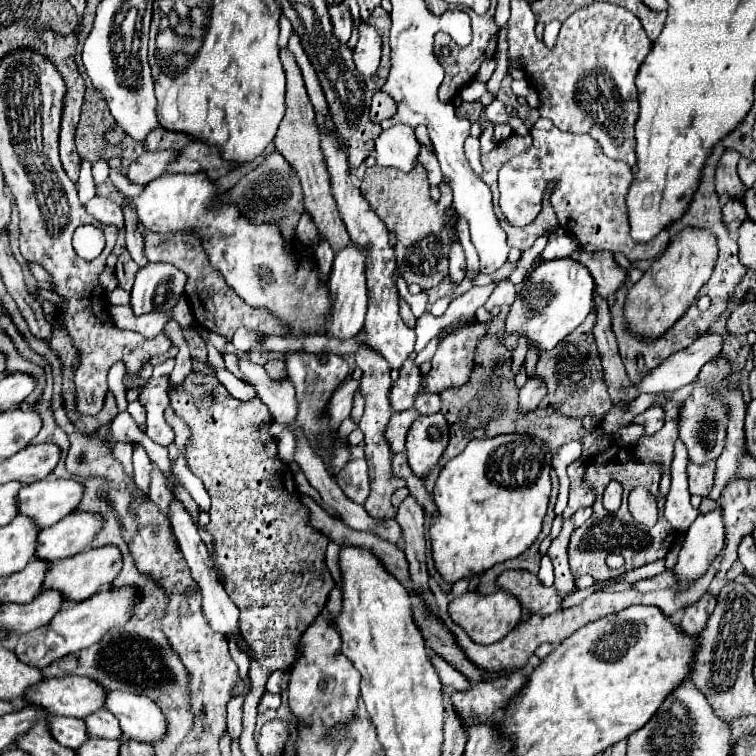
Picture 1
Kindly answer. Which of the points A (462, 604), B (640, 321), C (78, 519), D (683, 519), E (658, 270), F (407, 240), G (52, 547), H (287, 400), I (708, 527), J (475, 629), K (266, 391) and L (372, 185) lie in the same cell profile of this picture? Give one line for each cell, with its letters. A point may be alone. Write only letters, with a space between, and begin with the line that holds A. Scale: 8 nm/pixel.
A J
B E
C G
D
F L
H K
I

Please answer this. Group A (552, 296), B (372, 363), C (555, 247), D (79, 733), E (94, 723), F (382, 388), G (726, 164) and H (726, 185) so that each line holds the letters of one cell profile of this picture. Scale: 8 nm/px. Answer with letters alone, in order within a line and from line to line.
A
B F
C
D
E
G H

